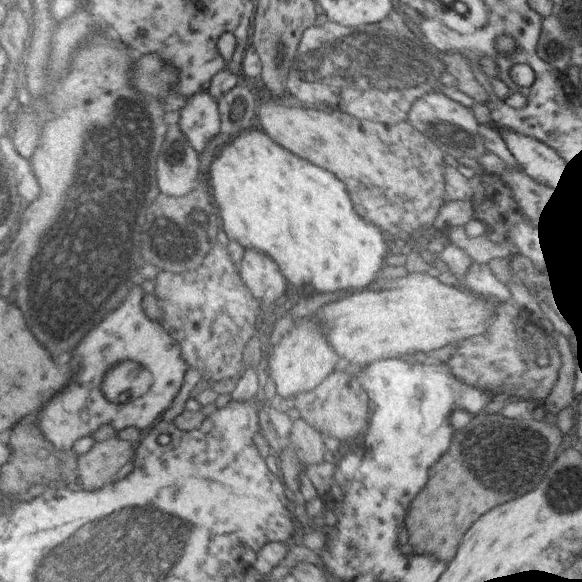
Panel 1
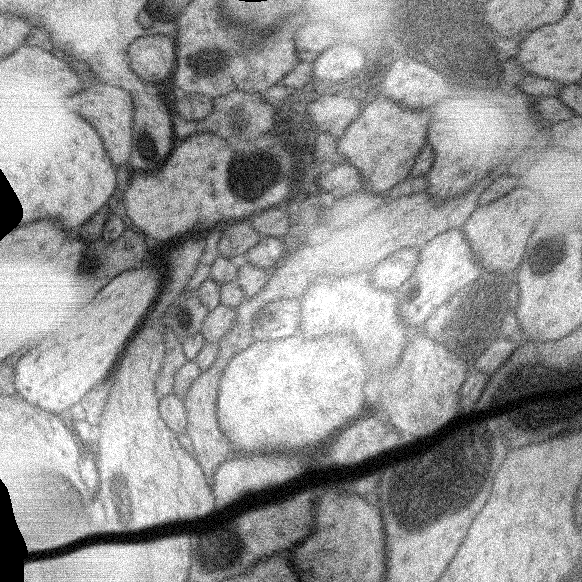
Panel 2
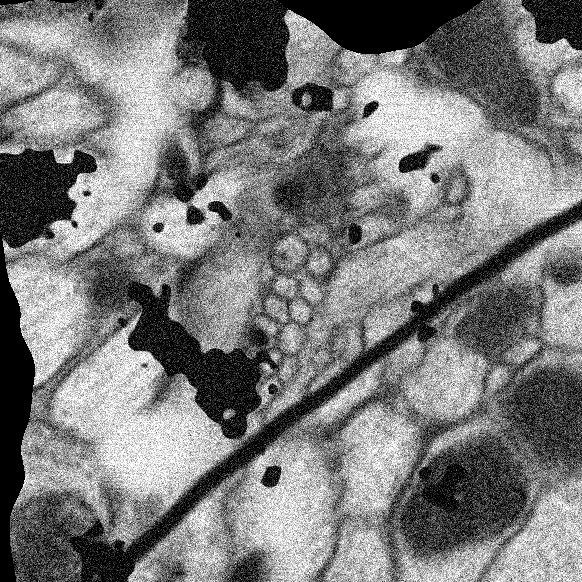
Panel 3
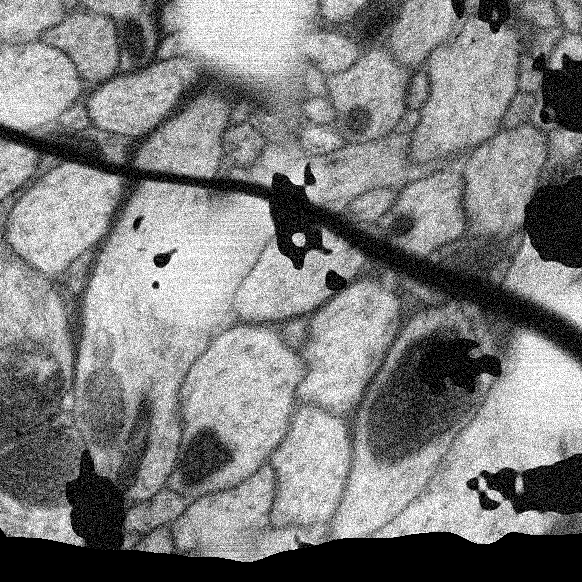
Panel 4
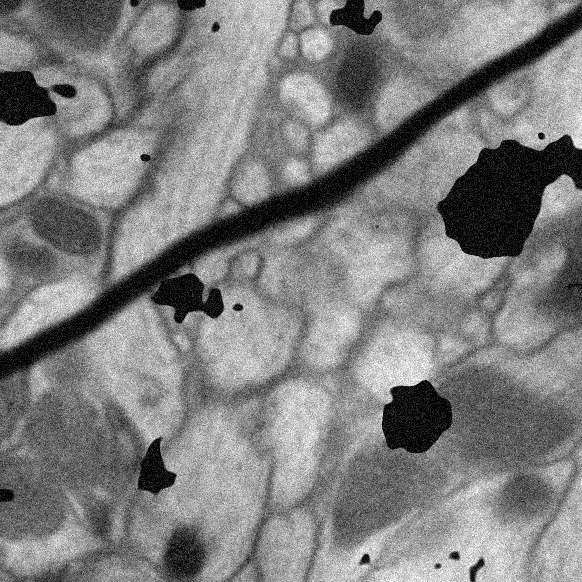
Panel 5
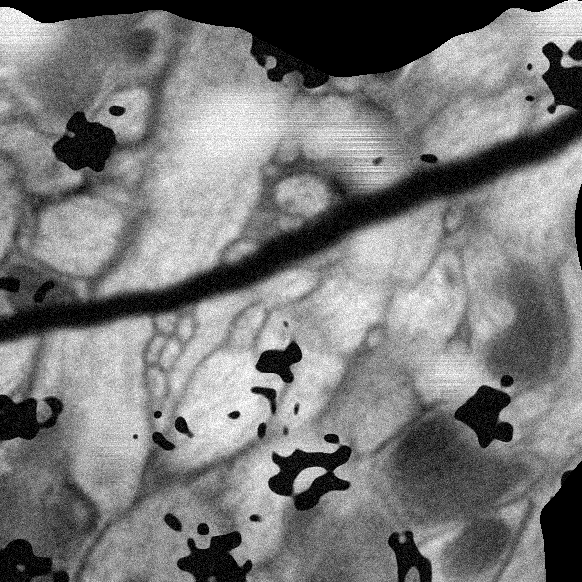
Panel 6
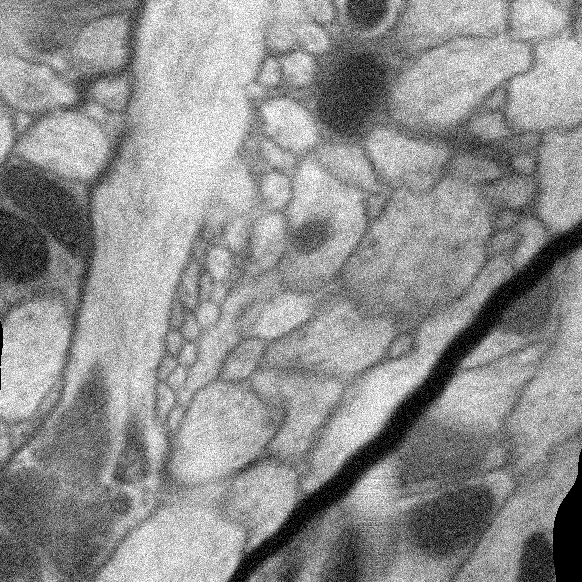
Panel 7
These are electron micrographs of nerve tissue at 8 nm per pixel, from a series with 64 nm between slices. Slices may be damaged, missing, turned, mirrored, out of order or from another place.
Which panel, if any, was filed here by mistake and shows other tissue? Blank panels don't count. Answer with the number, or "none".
1

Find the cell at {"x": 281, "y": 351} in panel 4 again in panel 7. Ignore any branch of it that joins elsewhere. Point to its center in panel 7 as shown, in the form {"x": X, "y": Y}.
{"x": 171, "y": 575}

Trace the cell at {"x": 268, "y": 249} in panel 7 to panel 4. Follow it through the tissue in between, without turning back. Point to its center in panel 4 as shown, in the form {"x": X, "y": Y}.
{"x": 317, "y": 140}

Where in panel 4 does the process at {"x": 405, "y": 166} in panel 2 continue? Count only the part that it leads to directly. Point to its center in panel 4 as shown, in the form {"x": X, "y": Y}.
{"x": 370, "y": 95}

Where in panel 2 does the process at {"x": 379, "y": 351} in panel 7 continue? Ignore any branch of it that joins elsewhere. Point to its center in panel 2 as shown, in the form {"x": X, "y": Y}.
{"x": 444, "y": 269}

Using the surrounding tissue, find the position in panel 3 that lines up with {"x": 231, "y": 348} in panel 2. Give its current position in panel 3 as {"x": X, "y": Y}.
{"x": 313, "y": 364}

